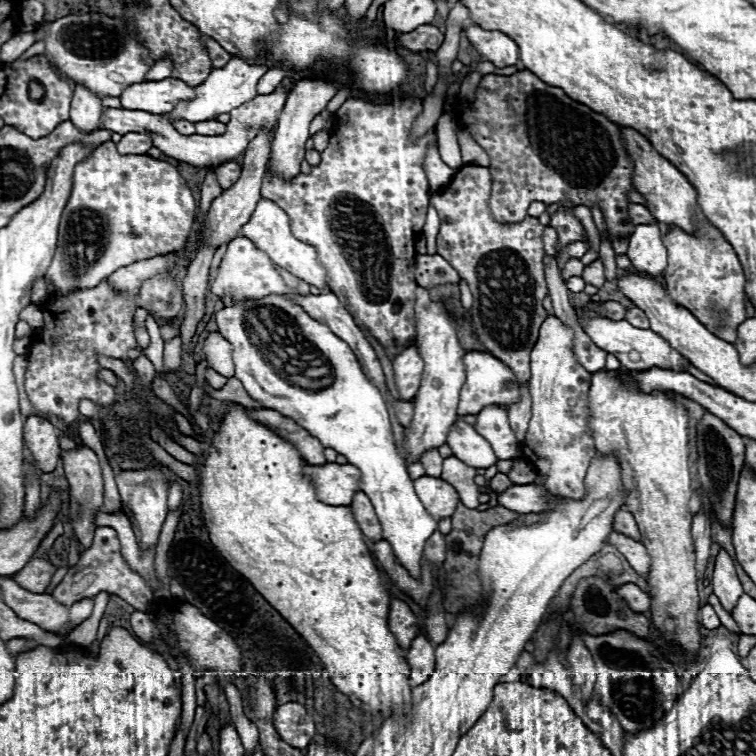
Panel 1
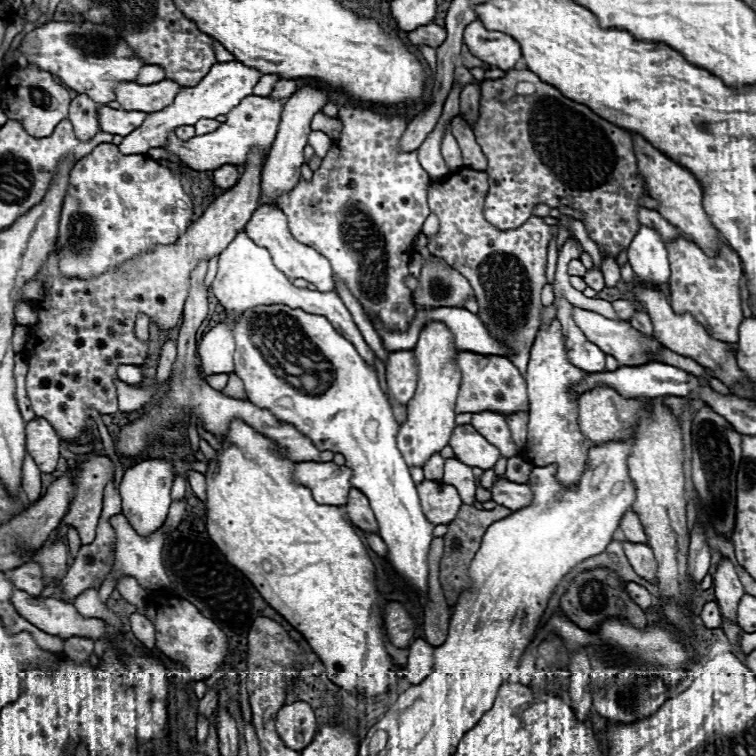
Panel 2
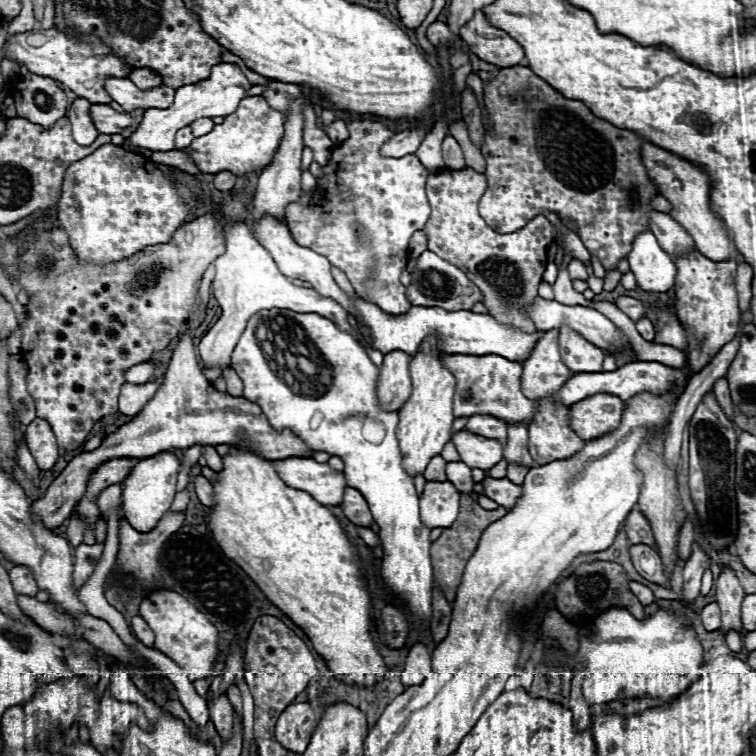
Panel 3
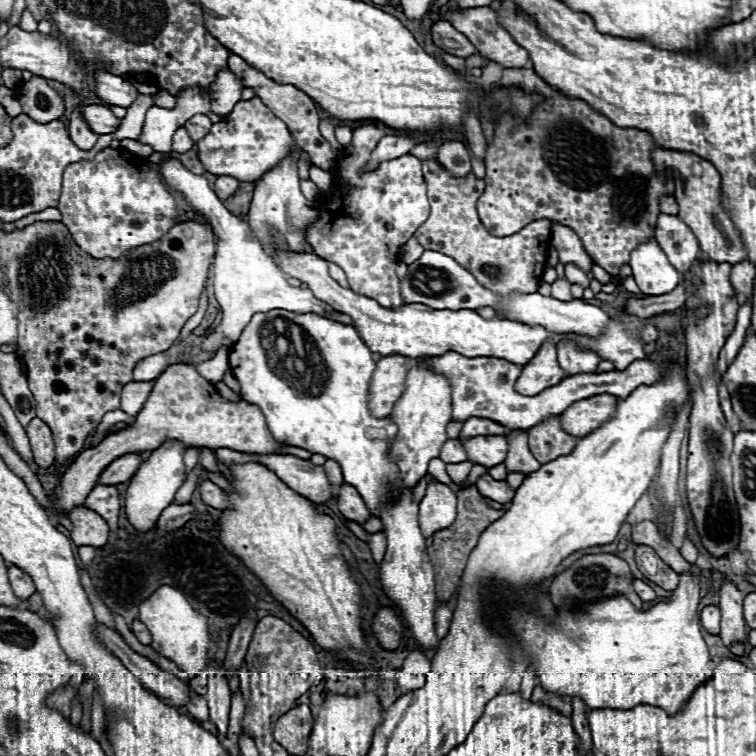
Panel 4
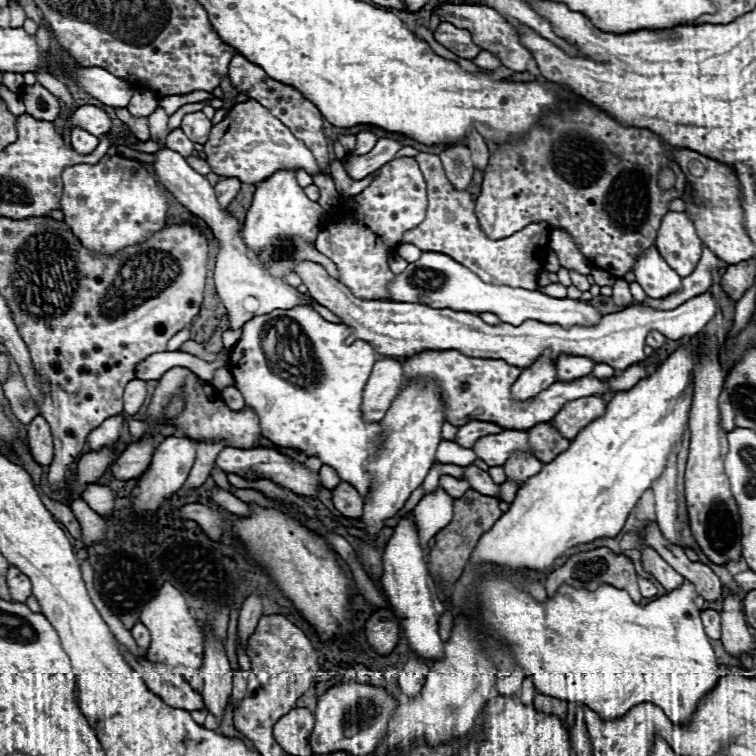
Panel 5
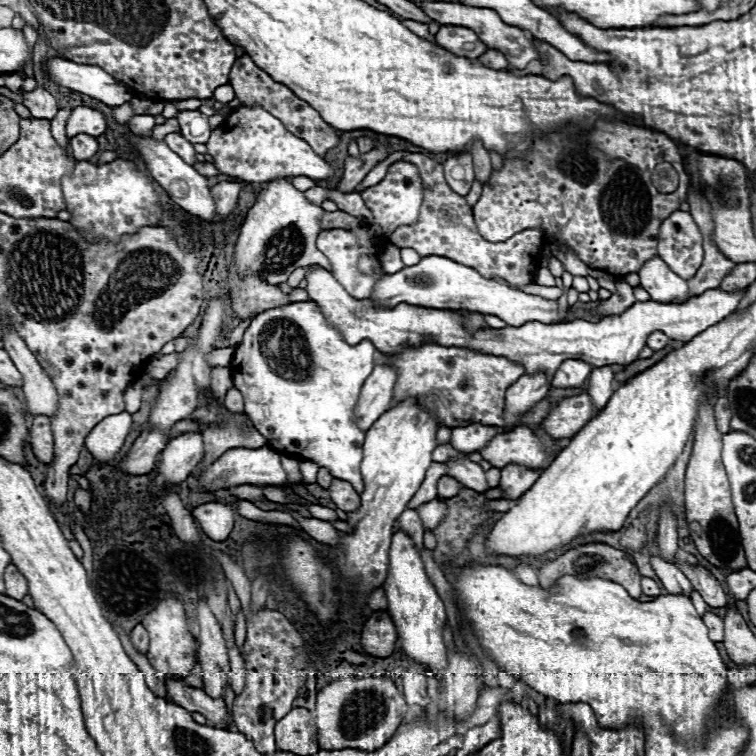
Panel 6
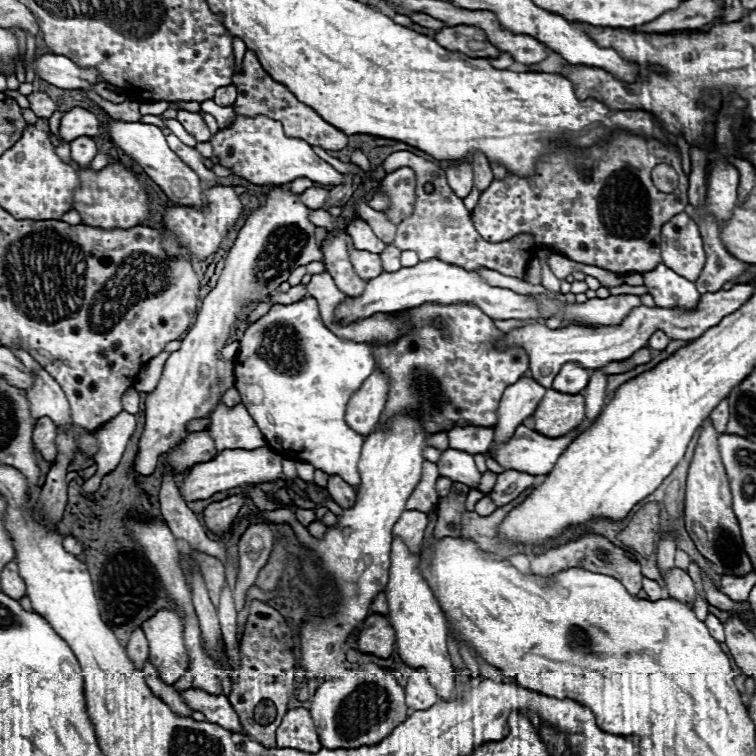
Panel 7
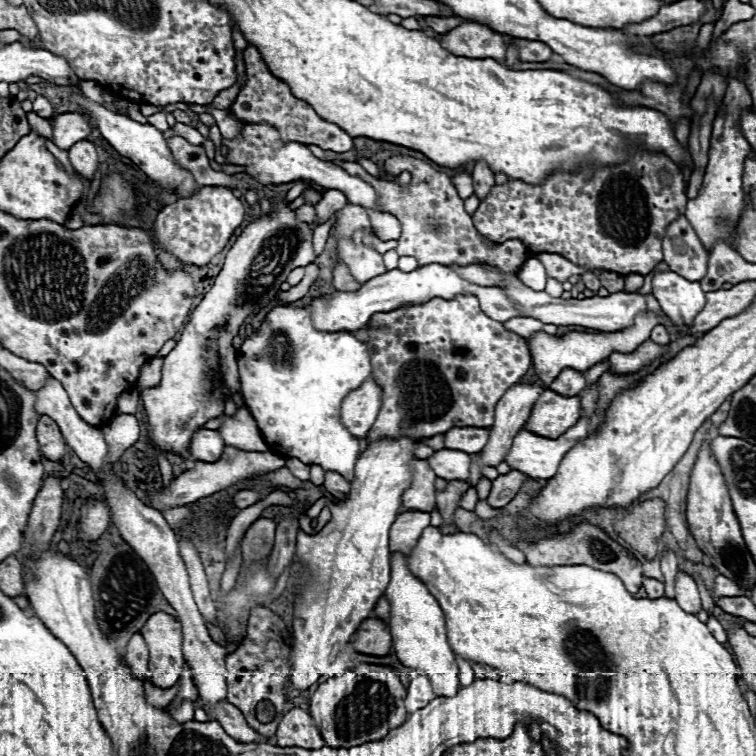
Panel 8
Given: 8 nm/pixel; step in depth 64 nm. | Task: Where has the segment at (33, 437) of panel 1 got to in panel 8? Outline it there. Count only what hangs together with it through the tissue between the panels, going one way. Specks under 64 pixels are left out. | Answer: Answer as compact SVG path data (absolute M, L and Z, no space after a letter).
M42 416L38 420L36 440L40 444L40 450L42 450L44 458L48 458L52 462L60 462L62 456L66 454L66 450L68 450L56 422L52 418L48 418L48 416Z

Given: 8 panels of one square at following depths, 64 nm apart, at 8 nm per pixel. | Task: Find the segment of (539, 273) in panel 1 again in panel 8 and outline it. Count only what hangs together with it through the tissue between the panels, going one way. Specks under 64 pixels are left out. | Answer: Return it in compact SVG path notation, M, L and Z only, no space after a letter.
M406 154L390 156L384 162L384 172L390 176L400 174L402 170L408 170L412 174L408 196L386 194L386 202L378 204L382 210L394 214L402 224L402 234L396 246L396 252L400 256L414 256L420 266L424 266L426 262L442 262L442 264L458 264L458 266L488 264L500 268L502 272L512 272L512 274L520 270L520 266L530 256L524 242L508 240L494 246L482 242L482 238L478 236L470 220L470 214L466 214L464 210L464 200L456 194L456 188L452 186L450 178L444 172L438 172L424 160Z

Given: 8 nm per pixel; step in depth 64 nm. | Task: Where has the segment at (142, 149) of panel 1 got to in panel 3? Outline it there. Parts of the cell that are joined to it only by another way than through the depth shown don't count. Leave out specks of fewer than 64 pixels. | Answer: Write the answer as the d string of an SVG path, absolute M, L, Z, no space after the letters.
M220 62L220 64L216 64L212 68L210 78L206 78L202 82L196 82L196 84L180 86L176 90L176 98L174 98L174 104L170 108L164 108L164 110L150 108L150 110L146 110L142 122L132 132L132 136L126 138L122 148L128 150L128 152L134 152L138 148L162 150L162 152L174 150L174 134L176 134L176 130L180 130L182 126L190 126L196 118L216 118L216 116L232 114L238 108L238 102L246 96L246 92L250 88L252 88L252 84L248 82L246 74L236 64Z

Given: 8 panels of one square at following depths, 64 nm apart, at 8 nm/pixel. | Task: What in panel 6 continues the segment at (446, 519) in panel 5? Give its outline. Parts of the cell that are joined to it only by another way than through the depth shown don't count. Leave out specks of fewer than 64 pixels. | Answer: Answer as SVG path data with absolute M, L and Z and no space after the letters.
M436 496L434 500L430 500L430 502L422 504L422 506L418 506L418 508L416 508L416 512L418 512L420 520L422 520L424 530L434 532L434 530L436 530L436 526L438 526L438 524L446 518L446 514L448 514L446 498Z

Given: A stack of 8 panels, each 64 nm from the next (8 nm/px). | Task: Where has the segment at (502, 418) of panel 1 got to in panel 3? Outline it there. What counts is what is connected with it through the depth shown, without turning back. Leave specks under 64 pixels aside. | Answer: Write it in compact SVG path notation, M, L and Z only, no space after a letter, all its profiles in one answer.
M478 414L478 416L470 416L466 430L480 434L484 438L490 440L498 440L502 446L506 446L506 422L496 418L496 416L488 416L488 414Z

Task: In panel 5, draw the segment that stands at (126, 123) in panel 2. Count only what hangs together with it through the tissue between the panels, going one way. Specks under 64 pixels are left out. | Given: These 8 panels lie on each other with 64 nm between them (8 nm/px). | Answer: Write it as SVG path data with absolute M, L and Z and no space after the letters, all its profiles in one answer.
M96 106L76 108L70 122L72 122L72 126L82 126L84 130L88 130L94 136L108 134L110 126L112 126L112 118L102 108L96 108Z

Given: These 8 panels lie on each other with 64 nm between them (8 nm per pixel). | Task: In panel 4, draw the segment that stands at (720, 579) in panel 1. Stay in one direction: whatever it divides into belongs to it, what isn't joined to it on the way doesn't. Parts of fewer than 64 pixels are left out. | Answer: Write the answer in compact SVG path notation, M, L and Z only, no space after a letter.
M728 578L722 580L720 586L720 610L722 610L722 640L726 646L730 646L734 640L738 642L746 642L748 636L748 628L742 616L742 602L744 602L744 592L740 592L736 588L736 584Z

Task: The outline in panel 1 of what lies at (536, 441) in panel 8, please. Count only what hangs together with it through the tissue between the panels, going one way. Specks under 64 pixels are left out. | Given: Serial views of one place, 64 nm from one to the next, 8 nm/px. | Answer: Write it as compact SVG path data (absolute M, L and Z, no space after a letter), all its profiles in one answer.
M458 416L454 426L450 428L446 444L452 448L456 458L474 468L488 468L498 460L490 444L474 430L474 426L466 424L462 416Z

